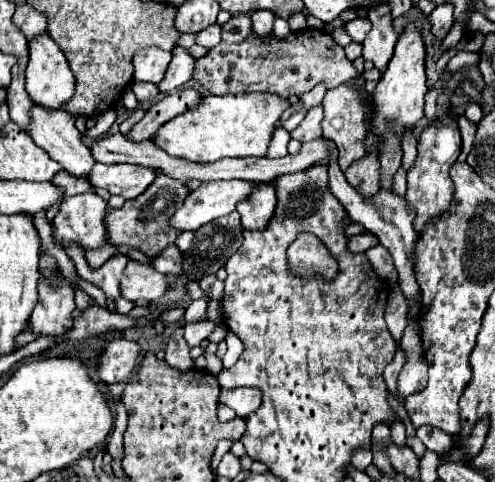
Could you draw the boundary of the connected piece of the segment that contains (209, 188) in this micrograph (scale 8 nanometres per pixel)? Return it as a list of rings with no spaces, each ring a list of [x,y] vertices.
[[[239,179],[203,183],[185,197],[183,205],[169,219],[169,225],[177,231],[197,231],[205,223],[229,215],[253,187],[255,183],[241,183]]]

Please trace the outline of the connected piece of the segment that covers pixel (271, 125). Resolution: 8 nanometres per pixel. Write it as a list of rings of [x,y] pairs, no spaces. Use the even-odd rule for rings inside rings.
[[[269,93],[239,95],[205,95],[199,103],[169,119],[153,137],[153,143],[173,157],[189,161],[217,161],[225,157],[263,157],[279,123],[281,113],[289,109],[289,101]]]

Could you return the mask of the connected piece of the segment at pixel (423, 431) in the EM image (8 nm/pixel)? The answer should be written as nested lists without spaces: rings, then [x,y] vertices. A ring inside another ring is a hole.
[[[419,427],[417,433],[415,433],[429,451],[437,451],[441,455],[449,453],[449,447],[455,443],[455,439],[451,435],[445,435],[441,429],[435,429],[435,427]]]

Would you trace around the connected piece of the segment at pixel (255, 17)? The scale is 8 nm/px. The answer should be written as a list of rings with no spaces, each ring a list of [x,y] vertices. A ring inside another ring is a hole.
[[[255,11],[251,13],[251,21],[253,21],[253,31],[257,35],[269,35],[269,31],[273,31],[273,19],[275,15],[269,11]]]

